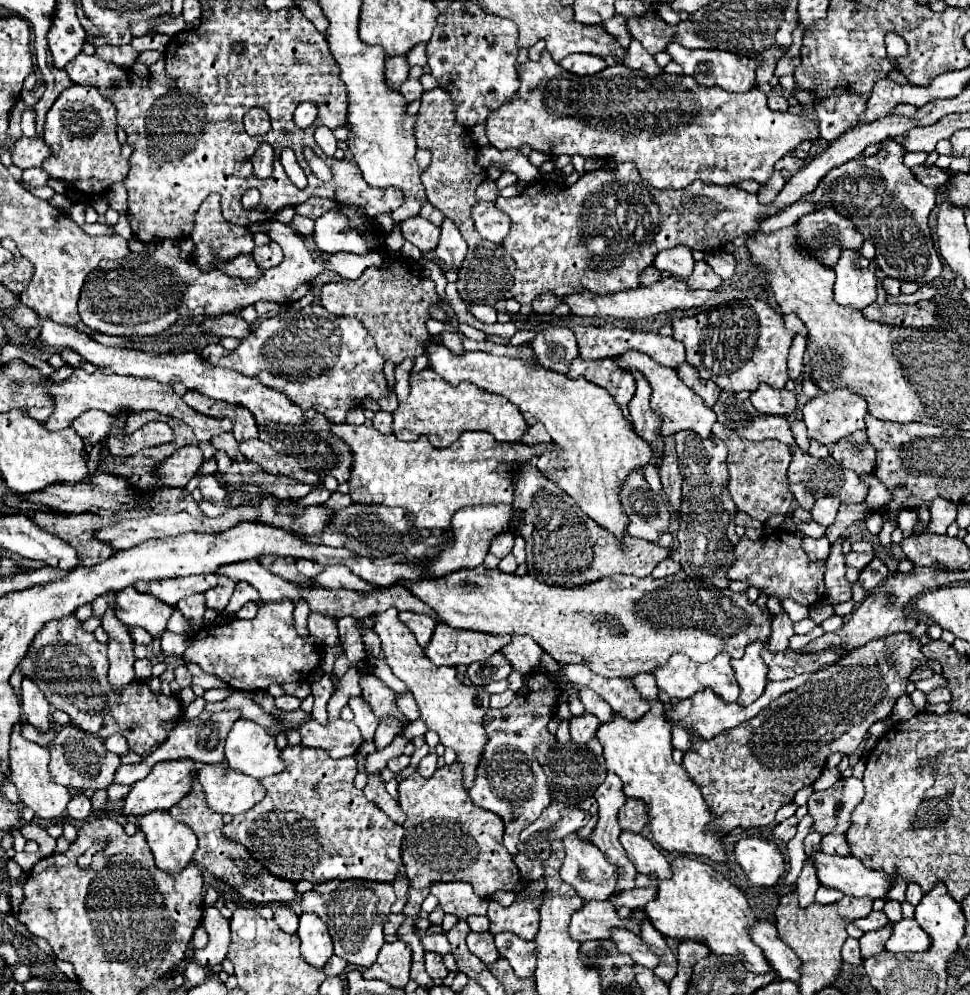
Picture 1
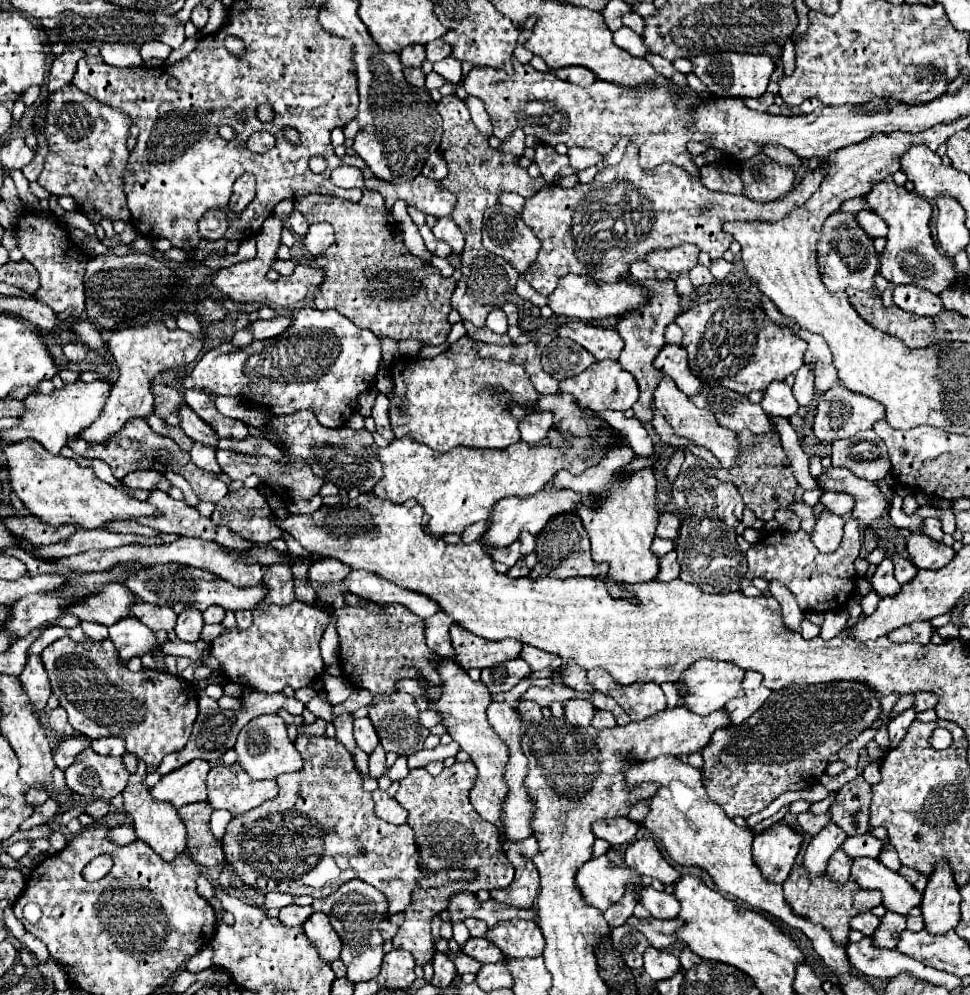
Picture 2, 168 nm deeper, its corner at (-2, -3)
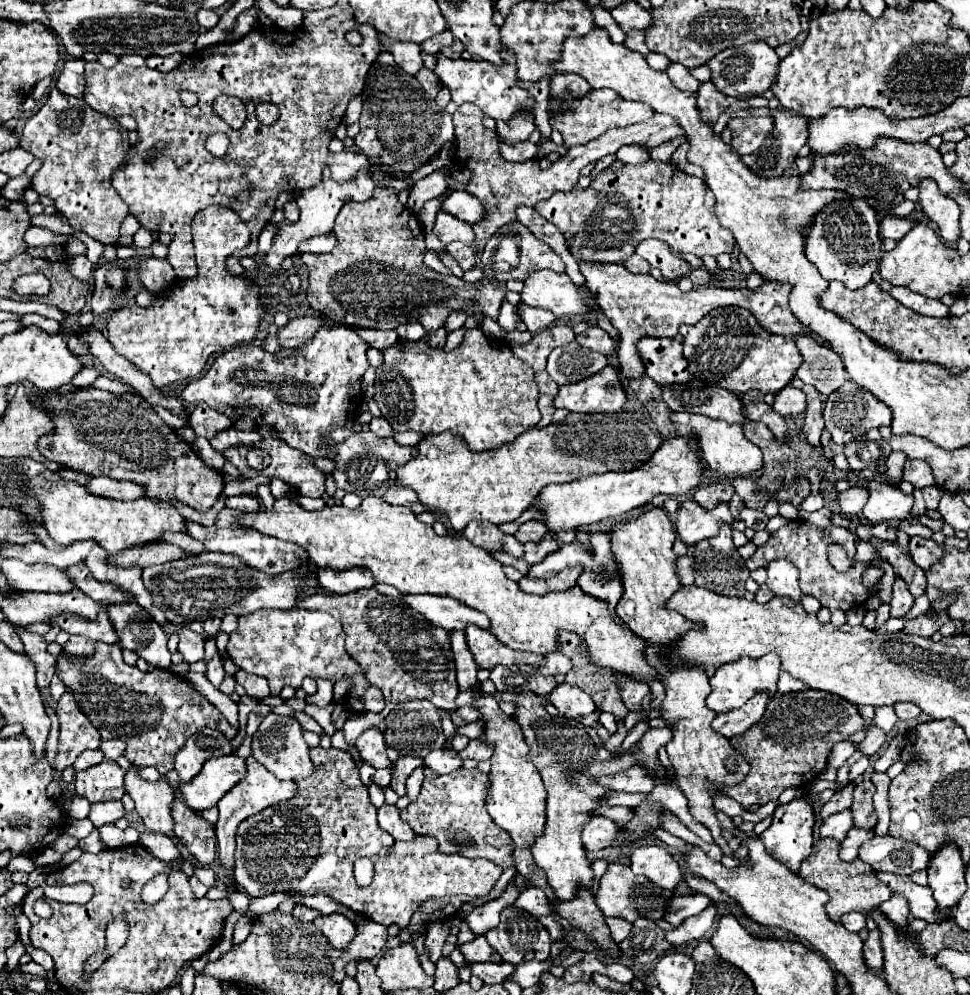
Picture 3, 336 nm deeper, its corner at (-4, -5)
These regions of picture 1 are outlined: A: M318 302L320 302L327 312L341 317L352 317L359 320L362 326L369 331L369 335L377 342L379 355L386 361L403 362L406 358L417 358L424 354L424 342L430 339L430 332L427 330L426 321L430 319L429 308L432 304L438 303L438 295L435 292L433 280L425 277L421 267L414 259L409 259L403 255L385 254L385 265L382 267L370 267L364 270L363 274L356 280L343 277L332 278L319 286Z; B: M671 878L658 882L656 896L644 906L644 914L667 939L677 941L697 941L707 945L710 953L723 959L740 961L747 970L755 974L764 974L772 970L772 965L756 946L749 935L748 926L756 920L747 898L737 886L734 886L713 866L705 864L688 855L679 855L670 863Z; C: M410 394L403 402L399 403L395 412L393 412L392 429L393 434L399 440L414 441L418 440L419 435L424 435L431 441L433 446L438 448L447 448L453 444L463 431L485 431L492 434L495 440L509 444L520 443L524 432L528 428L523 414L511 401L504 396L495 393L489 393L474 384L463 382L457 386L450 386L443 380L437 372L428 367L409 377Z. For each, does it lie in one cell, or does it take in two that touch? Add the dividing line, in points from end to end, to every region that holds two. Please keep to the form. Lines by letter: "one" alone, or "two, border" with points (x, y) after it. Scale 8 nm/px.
A: one
B: one
C: one

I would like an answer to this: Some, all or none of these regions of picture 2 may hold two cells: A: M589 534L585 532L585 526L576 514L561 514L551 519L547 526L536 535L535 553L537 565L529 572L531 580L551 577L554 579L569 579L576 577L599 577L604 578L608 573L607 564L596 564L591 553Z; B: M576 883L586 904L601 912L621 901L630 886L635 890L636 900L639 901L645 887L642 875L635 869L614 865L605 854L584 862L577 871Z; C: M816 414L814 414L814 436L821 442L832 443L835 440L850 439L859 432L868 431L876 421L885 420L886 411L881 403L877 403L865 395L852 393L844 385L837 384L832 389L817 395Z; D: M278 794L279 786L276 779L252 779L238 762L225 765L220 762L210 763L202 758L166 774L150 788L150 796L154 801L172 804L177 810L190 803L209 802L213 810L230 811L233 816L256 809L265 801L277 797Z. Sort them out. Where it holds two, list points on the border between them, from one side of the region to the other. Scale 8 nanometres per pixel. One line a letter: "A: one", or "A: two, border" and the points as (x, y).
A: one
B: one
C: one
D: two, border (213, 763), (205, 780), (208, 801)

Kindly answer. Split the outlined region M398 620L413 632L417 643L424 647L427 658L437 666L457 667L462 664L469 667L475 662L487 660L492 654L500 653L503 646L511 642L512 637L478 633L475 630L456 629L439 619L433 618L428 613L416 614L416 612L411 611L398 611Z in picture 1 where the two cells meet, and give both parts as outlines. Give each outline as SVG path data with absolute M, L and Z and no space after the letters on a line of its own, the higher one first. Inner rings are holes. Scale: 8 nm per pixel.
M398 611L398 620L413 632L421 647L427 646L427 643L430 642L434 628L437 627L439 621L428 613L416 614L411 611Z
M439 620L430 642L424 646L425 655L437 666L457 667L462 664L469 667L500 653L503 646L511 642L512 636L495 635L456 629Z

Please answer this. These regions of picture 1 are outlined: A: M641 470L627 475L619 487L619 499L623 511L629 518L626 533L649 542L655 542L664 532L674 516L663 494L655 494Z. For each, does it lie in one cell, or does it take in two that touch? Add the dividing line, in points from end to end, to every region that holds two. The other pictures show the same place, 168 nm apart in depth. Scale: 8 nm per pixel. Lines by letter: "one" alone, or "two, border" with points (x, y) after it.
A: one

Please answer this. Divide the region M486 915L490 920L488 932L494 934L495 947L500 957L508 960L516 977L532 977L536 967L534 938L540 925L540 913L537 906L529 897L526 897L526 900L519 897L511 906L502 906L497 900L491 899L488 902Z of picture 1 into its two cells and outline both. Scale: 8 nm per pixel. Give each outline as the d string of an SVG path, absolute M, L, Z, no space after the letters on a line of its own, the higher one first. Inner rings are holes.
M529 897L518 900L511 906L502 906L497 900L488 902L487 917L490 920L488 932L497 934L512 932L524 941L534 940L540 925L540 913Z
M501 932L494 935L494 941L500 957L508 960L516 977L528 978L534 975L536 967L534 940L524 941L512 932Z

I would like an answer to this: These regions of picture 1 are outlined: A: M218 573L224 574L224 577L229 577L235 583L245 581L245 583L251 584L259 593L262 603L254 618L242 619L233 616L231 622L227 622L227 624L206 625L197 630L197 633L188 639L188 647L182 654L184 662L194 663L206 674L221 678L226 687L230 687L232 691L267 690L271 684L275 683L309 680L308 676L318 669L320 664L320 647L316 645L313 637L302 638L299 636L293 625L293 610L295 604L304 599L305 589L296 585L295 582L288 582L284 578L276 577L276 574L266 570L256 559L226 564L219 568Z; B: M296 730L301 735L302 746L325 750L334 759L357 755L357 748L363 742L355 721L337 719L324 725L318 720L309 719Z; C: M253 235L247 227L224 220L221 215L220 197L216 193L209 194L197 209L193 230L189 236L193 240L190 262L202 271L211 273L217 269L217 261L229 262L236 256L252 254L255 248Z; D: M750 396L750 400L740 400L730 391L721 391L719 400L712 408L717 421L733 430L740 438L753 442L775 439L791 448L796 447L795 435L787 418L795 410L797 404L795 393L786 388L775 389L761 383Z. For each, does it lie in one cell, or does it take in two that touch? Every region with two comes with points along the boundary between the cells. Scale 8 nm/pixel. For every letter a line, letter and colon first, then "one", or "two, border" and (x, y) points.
A: two, border (262, 602), (281, 601), (285, 598), (294, 604)
B: one
C: one
D: two, border (750, 400), (761, 413), (777, 414), (786, 417)

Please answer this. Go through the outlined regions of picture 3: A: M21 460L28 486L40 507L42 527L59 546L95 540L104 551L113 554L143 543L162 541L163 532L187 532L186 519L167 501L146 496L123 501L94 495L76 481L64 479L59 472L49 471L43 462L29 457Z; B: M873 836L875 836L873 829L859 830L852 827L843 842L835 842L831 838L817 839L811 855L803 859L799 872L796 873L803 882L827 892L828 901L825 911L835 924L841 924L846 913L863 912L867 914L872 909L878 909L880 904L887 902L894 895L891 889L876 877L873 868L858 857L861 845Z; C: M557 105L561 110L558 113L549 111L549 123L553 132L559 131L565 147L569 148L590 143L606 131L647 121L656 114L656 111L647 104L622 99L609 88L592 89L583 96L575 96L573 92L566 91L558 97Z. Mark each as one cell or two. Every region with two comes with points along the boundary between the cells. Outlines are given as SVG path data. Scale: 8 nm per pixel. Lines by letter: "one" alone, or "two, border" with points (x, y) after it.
A: one
B: two, border (840, 842), (838, 857), (841, 860), (848, 862), (857, 855)
C: one

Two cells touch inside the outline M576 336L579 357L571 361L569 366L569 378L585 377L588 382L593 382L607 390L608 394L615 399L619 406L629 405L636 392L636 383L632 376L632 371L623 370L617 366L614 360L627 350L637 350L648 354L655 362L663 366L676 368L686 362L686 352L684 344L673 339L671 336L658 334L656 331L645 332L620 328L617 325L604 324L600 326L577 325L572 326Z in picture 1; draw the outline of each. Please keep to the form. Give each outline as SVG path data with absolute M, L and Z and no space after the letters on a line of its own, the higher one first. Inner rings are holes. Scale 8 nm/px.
M607 323L602 326L573 324L572 330L576 336L579 357L583 360L599 360L602 358L616 360L619 355L632 349L643 352L643 354L648 354L658 364L671 368L678 369L680 364L686 362L684 344L673 339L671 336L661 336L656 331L645 332L642 330L620 328L617 325Z
M575 358L571 361L567 375L569 378L585 377L588 382L601 386L611 394L620 407L629 405L636 392L632 371L619 368L612 358L599 360Z

